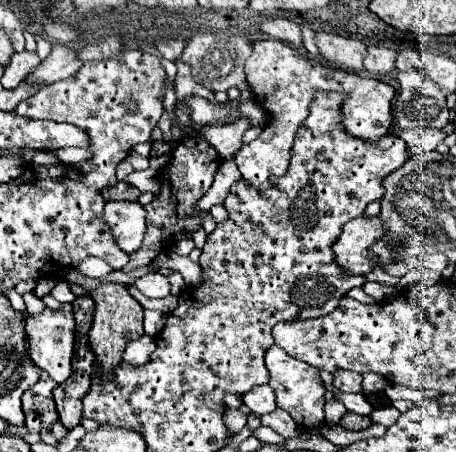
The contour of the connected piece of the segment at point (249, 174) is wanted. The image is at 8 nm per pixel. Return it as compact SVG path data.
M275 39L257 41L253 45L253 53L245 61L245 75L253 99L257 99L257 103L261 103L261 107L269 113L269 123L261 131L261 135L249 145L243 145L235 155L235 163L243 179L257 191L273 187L275 181L287 173L297 129L309 117L309 107L313 103L315 91L341 91L345 95L345 101L341 105L341 123L349 135L365 139L369 143L377 143L389 133L393 121L391 99L395 95L395 89L373 77L359 77L357 73L347 73L315 63L309 57L297 53L287 43Z

